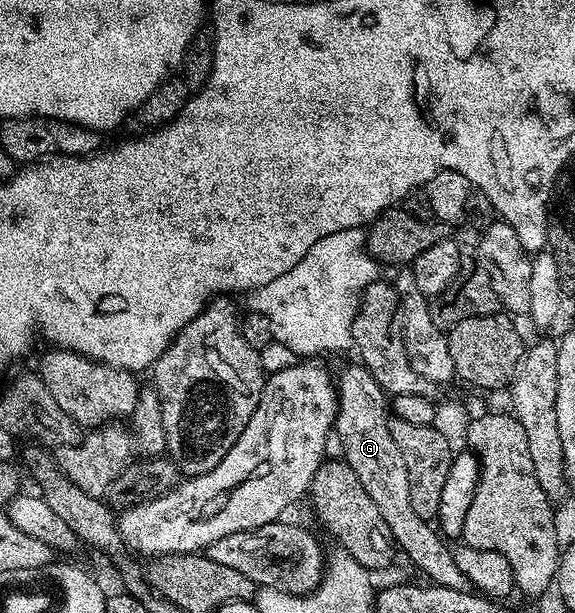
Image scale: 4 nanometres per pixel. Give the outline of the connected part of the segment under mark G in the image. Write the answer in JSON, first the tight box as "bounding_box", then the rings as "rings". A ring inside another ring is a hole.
{"bounding_box":[332,362,468,591],"rings":[[[356,362],[335,367],[332,373],[338,393],[337,415],[334,432],[341,443],[341,458],[348,462],[364,491],[379,508],[384,523],[393,535],[395,546],[430,579],[433,584],[463,591],[468,587],[467,579],[456,567],[453,550],[446,547],[445,540],[433,524],[420,518],[413,510],[409,490],[408,467],[404,464],[400,449],[393,442],[388,430],[390,413],[388,395],[376,383],[375,377],[365,365]]]}

